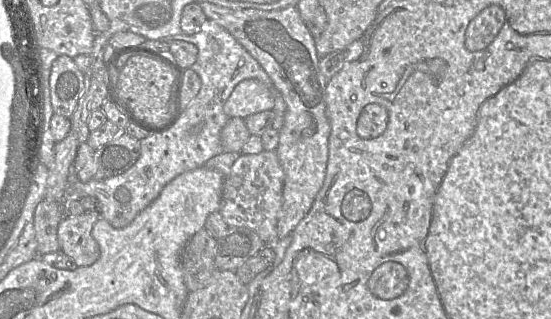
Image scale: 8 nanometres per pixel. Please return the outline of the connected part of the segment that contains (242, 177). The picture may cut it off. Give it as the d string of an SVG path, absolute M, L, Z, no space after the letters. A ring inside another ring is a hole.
M275 151L241 154L224 179L219 212L230 227L255 231L265 245L277 240L277 223L283 204L284 171Z

